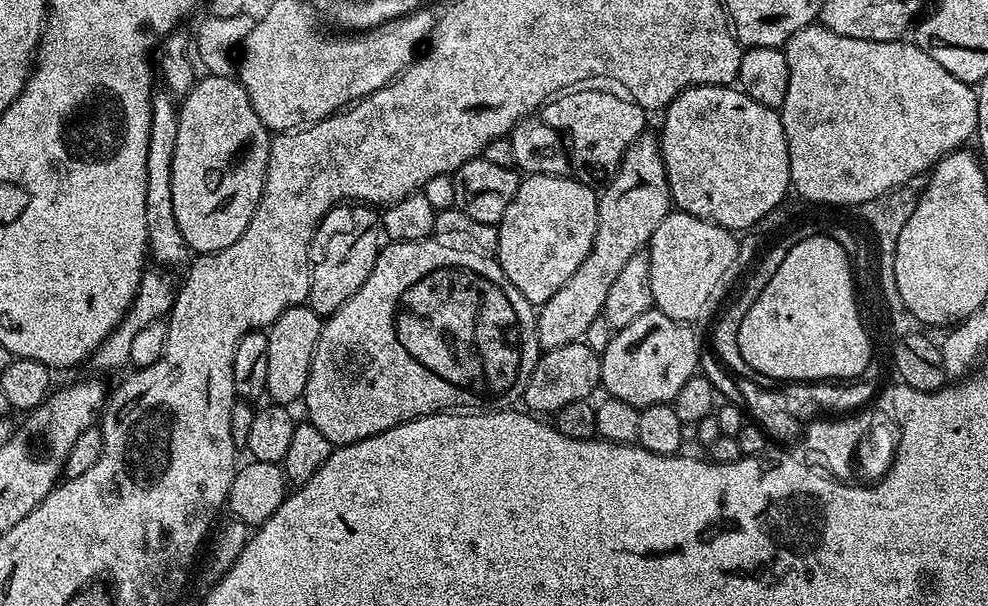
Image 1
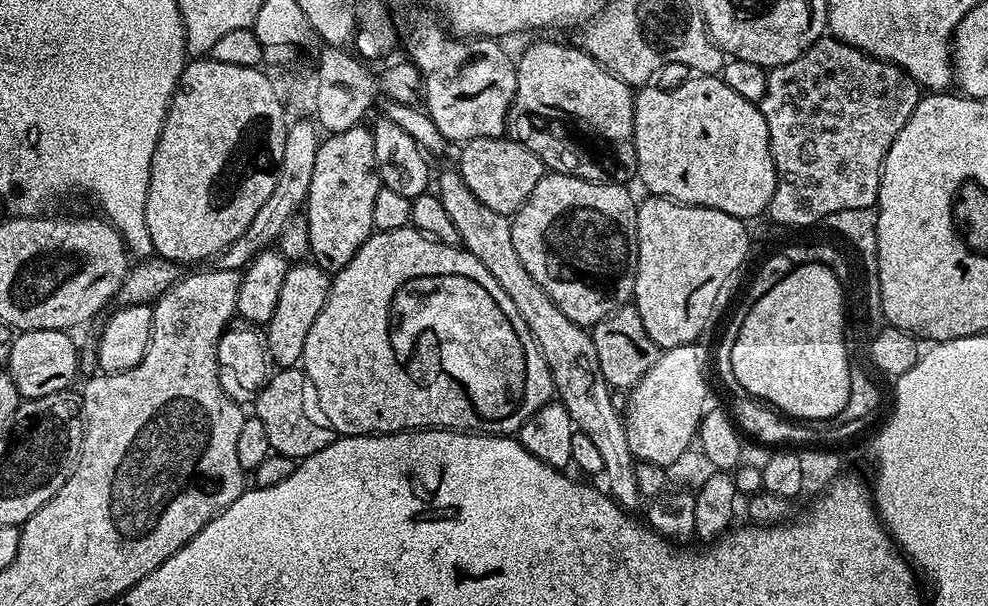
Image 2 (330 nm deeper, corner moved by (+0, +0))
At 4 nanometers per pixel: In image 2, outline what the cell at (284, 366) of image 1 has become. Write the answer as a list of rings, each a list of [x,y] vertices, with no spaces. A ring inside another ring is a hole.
[[[296,262],[289,267],[282,282],[282,291],[278,293],[278,307],[274,309],[274,318],[266,326],[268,355],[273,365],[291,368],[304,359],[306,334],[314,326],[314,318],[322,314],[322,306],[328,297],[330,287],[329,273],[314,262]]]

